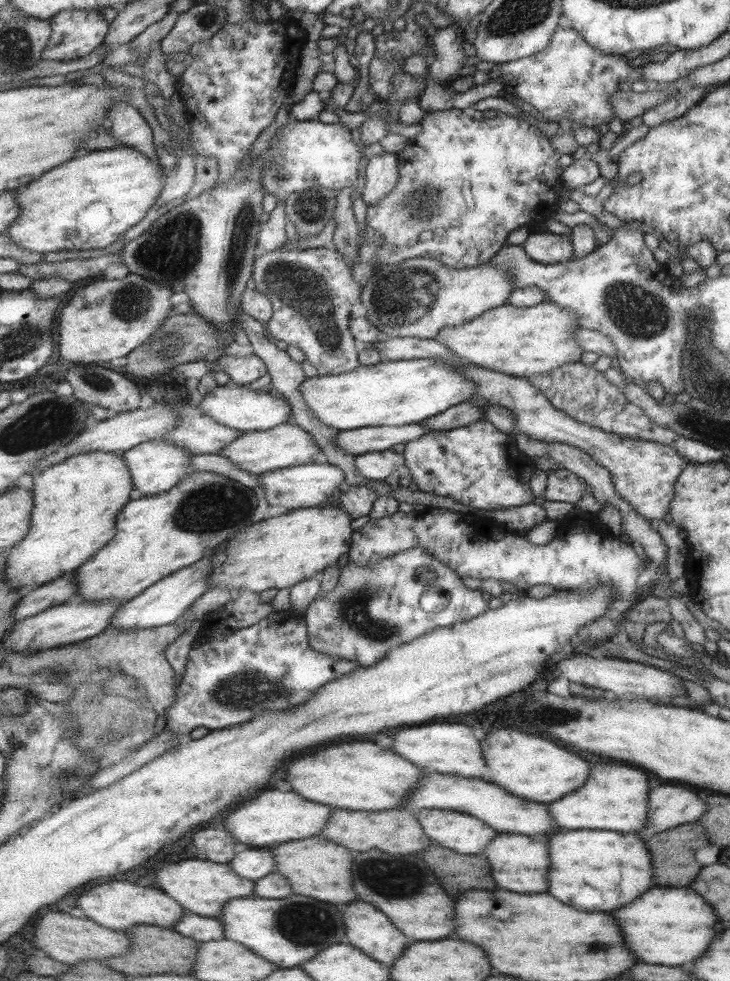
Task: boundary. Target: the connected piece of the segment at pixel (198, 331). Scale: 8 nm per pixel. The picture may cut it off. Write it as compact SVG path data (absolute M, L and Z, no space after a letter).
M198 312L172 315L158 332L154 332L146 344L142 344L142 347L136 348L132 354L127 356L126 370L138 378L144 378L144 376L152 378L176 368L178 364L199 360L212 363L220 359L225 354L224 352L226 352L226 337L212 321L208 321Z

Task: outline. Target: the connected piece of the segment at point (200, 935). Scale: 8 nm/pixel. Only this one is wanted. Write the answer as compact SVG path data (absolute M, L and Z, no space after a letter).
M188 914L178 923L176 930L184 936L210 942L210 940L222 940L226 938L226 924L222 918L206 918L200 914Z

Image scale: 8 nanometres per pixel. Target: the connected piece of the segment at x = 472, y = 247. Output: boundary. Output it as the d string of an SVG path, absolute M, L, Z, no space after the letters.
M450 109L445 111L431 111L423 120L424 131L417 136L416 139L409 138L407 147L399 153L400 164L403 167L402 179L398 183L398 187L382 199L380 203L368 206L368 215L366 222L366 235L362 239L362 253L354 263L354 276L356 281L366 287L372 280L378 267L390 267L392 264L402 264L406 260L414 258L432 258L452 266L452 268L474 268L491 262L500 254L502 248L509 244L511 234L532 222L546 222L554 217L554 214L560 210L560 204L564 203L564 189L567 187L563 180L562 168L560 163L560 154L553 138L547 136L538 126L530 124L525 119L518 116L511 116L506 112L500 111L494 119L484 119L481 121L474 120L470 115L462 109Z

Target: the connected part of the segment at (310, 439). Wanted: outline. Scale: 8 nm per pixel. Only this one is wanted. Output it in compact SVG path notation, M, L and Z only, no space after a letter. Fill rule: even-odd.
M290 421L265 431L244 432L222 450L222 456L240 464L248 472L264 474L278 469L322 461L323 449L314 434Z

